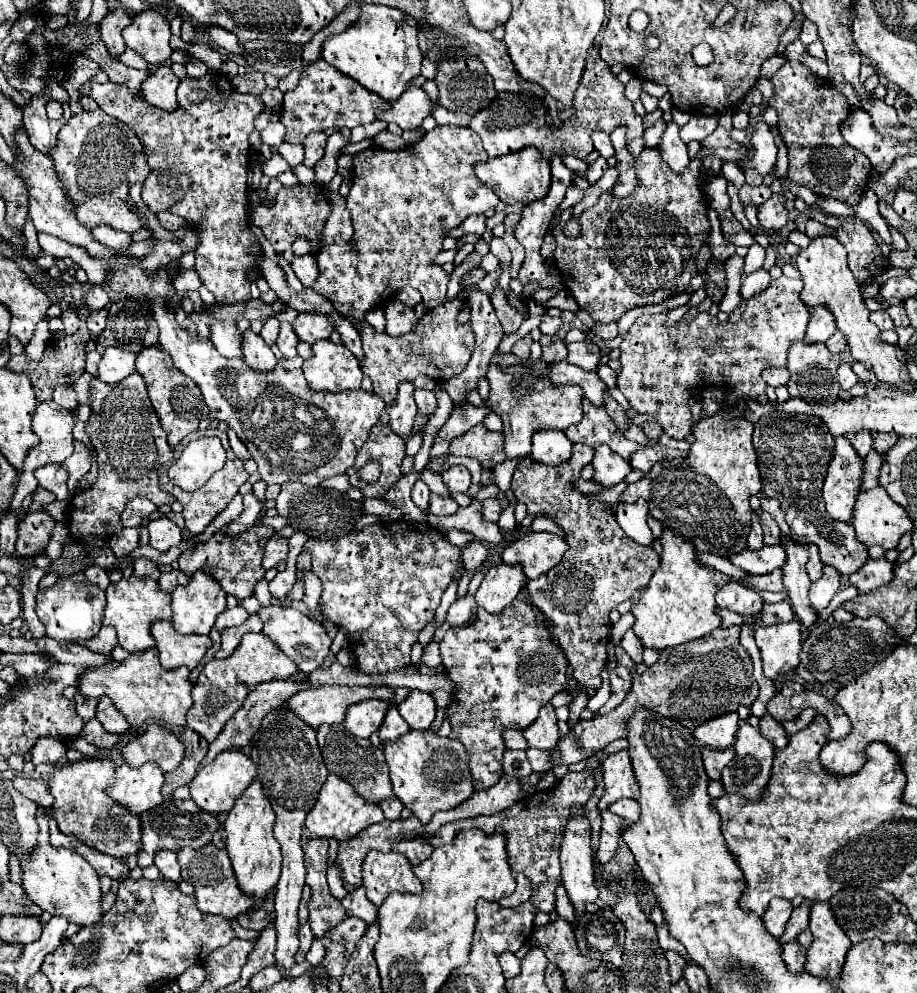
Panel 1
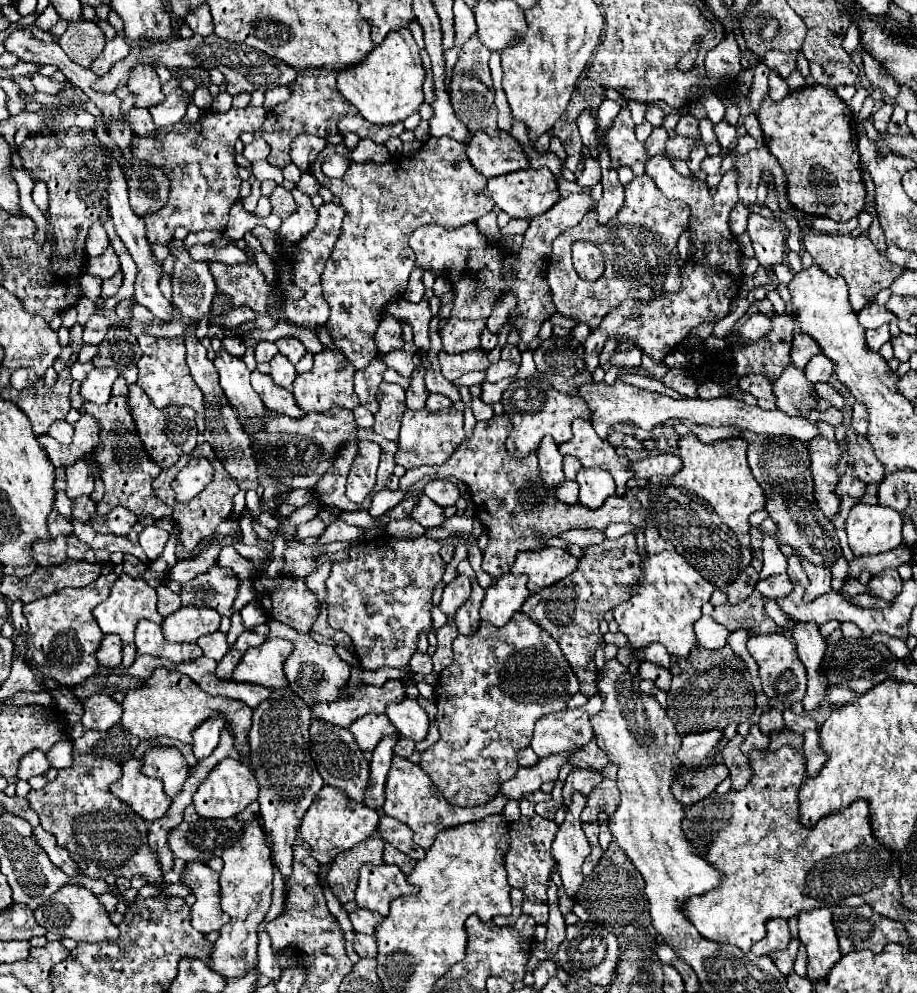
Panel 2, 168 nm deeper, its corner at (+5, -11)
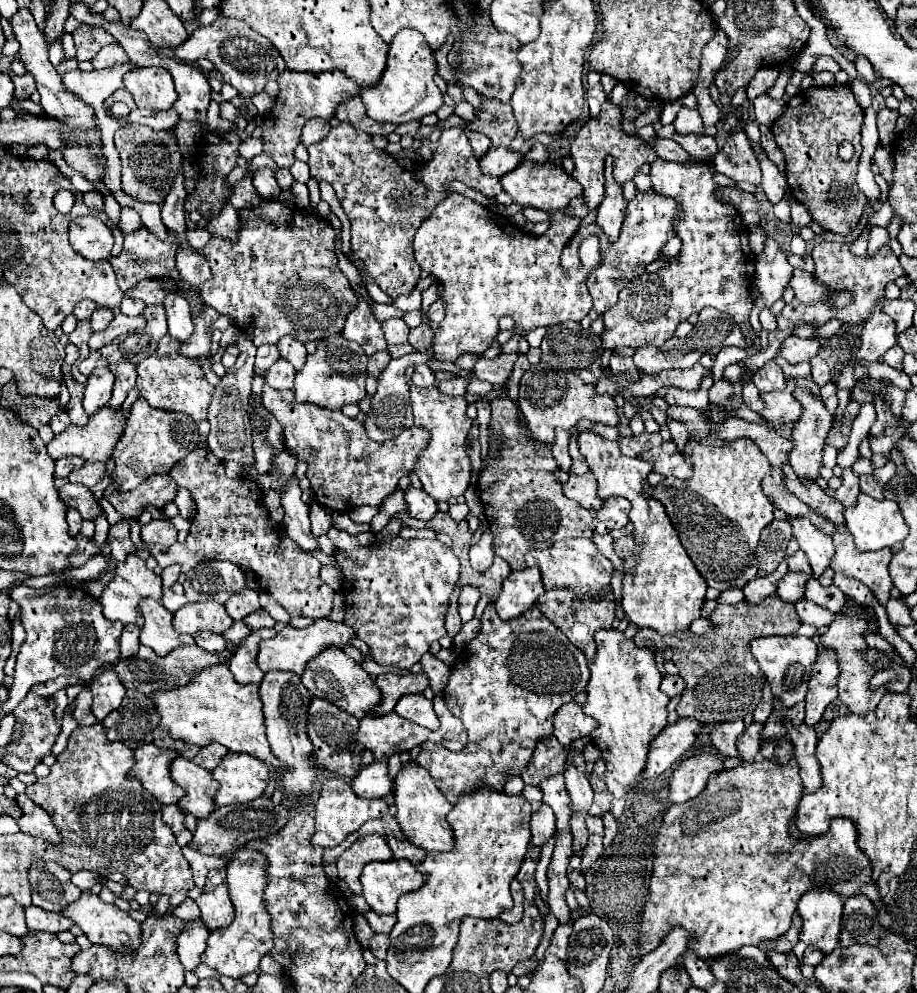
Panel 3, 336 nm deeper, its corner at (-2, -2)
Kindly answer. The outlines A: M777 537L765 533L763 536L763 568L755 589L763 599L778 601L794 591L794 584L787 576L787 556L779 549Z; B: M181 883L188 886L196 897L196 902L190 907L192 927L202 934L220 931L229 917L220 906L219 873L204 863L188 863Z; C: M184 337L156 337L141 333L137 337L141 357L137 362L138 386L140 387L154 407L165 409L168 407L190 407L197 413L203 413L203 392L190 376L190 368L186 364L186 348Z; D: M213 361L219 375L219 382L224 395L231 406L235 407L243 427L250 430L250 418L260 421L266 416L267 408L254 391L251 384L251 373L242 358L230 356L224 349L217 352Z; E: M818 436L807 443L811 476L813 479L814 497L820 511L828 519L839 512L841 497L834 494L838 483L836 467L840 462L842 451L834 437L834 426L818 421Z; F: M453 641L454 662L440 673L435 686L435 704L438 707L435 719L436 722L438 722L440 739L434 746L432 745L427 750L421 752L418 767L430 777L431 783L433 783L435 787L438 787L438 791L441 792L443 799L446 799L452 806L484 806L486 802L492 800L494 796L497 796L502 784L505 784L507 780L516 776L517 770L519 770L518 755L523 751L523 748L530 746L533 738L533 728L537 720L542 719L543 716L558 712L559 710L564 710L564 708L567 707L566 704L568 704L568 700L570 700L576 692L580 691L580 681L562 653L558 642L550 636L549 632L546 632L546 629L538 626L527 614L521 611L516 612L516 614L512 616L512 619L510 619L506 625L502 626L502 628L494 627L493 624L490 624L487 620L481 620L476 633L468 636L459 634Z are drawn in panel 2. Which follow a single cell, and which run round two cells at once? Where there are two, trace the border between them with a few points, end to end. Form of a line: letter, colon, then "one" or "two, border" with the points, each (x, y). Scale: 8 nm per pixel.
A: two, border (786, 573), (778, 573), (759, 579)
B: one
C: one
D: one
E: one
F: one

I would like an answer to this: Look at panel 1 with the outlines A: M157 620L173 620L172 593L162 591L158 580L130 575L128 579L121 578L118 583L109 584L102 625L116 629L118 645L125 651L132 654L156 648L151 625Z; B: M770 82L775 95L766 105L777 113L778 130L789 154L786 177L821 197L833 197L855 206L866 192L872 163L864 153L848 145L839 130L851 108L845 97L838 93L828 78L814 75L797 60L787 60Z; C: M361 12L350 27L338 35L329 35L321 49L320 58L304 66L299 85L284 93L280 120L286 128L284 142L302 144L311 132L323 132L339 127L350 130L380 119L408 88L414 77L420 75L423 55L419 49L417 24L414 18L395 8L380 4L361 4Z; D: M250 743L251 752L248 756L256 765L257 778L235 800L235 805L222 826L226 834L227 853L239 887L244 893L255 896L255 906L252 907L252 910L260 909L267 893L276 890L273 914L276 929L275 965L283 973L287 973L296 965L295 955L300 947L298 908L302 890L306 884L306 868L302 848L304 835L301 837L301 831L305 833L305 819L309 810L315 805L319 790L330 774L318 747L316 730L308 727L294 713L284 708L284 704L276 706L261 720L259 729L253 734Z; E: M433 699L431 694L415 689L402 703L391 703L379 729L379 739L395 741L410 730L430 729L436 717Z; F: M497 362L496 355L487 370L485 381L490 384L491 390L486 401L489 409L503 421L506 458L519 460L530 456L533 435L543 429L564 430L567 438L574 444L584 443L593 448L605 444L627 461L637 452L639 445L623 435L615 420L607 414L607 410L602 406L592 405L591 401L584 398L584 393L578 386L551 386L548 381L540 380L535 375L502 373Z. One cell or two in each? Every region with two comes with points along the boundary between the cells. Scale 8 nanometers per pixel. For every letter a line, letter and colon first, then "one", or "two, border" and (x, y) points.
A: one
B: one
C: two, border (319, 58), (322, 58), (340, 72), (351, 76), (365, 87), (391, 102)
D: two, border (257, 778), (275, 813), (273, 834), (281, 854), (281, 868), (275, 888)
E: two, border (397, 704), (398, 713), (410, 729)
F: two, border (583, 397), (581, 400), (581, 420), (570, 424), (564, 430)

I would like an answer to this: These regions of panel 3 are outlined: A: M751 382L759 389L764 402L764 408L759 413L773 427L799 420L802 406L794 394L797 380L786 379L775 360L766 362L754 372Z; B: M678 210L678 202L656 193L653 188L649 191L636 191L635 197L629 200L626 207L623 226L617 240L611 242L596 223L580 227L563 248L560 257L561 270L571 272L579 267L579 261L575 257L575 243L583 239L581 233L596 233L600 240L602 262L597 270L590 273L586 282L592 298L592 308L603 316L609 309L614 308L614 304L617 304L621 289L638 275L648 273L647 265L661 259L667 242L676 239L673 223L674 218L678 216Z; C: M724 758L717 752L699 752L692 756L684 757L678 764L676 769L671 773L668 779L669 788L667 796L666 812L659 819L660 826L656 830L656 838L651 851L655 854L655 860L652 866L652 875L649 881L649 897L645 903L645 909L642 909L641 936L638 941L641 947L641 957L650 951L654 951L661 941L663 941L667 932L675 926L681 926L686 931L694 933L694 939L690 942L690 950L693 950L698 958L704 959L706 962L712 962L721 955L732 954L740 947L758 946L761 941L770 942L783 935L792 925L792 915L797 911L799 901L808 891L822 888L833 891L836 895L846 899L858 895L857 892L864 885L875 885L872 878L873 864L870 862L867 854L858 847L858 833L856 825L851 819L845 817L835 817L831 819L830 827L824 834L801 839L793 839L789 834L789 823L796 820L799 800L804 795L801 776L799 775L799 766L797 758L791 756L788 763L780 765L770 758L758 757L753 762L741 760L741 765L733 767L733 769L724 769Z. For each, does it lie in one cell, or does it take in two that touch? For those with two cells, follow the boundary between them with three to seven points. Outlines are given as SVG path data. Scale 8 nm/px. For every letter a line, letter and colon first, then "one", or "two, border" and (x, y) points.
A: two, border (786, 379), (785, 386), (781, 390), (761, 394)
B: one
C: two, border (724, 769), (714, 772), (708, 779), (706, 787), (696, 796), (683, 802), (669, 804)

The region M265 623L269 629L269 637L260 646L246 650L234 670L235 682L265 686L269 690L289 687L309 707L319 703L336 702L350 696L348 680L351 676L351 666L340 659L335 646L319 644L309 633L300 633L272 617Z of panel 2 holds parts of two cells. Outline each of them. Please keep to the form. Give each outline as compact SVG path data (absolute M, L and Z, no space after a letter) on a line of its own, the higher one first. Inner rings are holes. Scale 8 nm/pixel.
M269 617L265 622L269 629L269 637L284 638L294 644L294 651L284 663L284 673L289 683L289 689L304 700L309 707L319 703L336 702L350 696L348 680L350 680L351 666L340 659L332 644L319 644L309 633L300 633L294 628Z
M267 637L260 646L248 648L234 670L235 682L251 683L265 688L282 689L289 687L283 667L294 651L290 640Z

